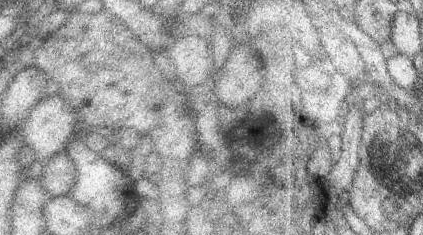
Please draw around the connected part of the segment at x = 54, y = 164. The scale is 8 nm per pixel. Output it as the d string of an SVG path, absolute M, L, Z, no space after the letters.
M66 150L59 151L40 171L41 182L52 197L71 194L76 181L77 168Z

